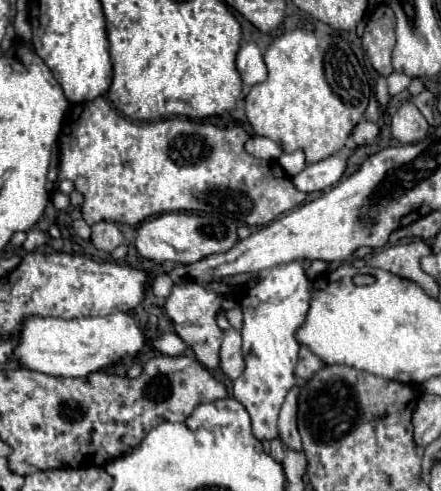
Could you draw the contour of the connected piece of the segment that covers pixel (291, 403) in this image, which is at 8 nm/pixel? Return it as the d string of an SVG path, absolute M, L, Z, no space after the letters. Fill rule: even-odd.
M295 385L281 407L279 413L279 437L285 443L285 447L301 449L301 435L297 431L297 397L299 397L299 385Z

